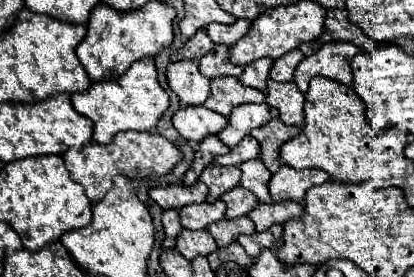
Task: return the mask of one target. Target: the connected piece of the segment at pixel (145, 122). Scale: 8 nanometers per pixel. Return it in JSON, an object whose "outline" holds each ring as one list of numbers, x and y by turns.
{"outline":[[152,59,136,61,122,77,116,81,92,83,88,91,74,93,72,105,78,113,90,117,94,121,92,139,100,145,108,145,116,133,120,131,154,131,158,119,168,109,168,93,160,87,156,67]]}

